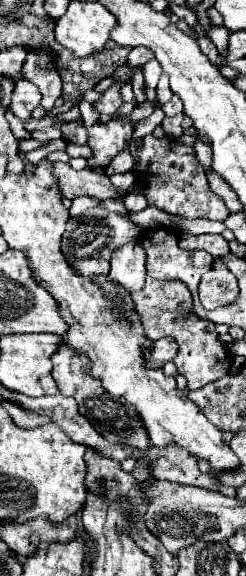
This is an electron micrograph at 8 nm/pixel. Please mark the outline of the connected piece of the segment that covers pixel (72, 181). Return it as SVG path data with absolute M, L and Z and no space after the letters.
M55 163L53 175L59 179L59 189L63 197L69 201L73 201L79 195L89 195L99 201L123 197L123 193L113 187L105 173L95 173L91 169L75 171L69 167L69 163Z

